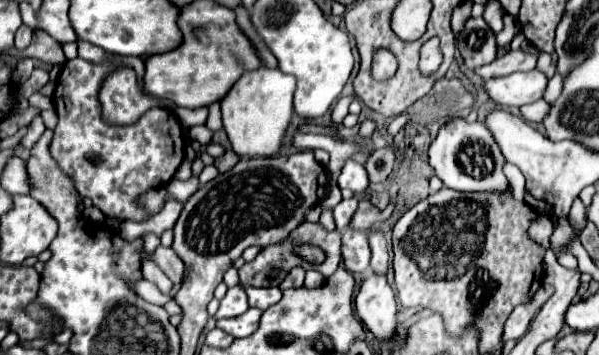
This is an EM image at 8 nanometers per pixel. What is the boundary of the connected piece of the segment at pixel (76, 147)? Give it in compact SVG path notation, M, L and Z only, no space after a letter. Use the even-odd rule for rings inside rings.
M83 59L65 61L57 79L53 95L55 111L59 115L51 155L59 167L73 177L81 197L89 197L109 217L145 221L137 209L137 195L167 185L183 161L183 129L177 117L167 109L147 111L135 125L113 127L101 119L101 105L97 99L103 77L121 65L95 65Z

